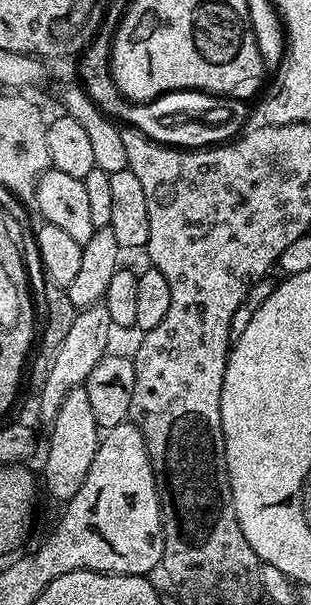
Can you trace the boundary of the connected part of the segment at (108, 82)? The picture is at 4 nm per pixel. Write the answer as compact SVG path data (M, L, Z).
M111 16L104 17L98 34L77 58L78 85L83 87L89 100L93 100L93 104L102 114L112 120L134 126L141 133L154 138L156 142L180 148L210 148L216 144L226 144L248 125L248 103L235 96L216 96L198 90L176 90L142 104L125 97L117 88L115 77L111 74L111 44L116 29L116 19L111 19Z

